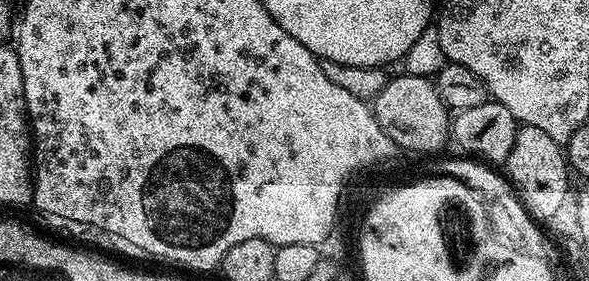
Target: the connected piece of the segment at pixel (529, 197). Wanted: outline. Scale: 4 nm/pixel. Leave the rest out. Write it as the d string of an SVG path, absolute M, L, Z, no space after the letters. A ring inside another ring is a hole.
M522 124L518 127L515 144L511 146L511 154L506 158L503 168L512 191L537 222L548 222L563 202L570 199L571 169L569 161L565 158L565 149L535 126Z

